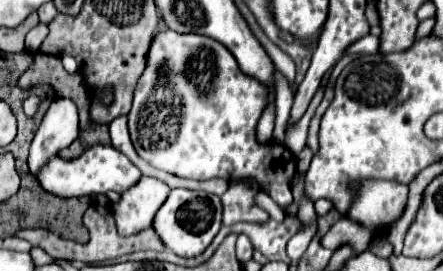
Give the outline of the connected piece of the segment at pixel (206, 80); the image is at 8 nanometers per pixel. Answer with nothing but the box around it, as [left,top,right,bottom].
[128,31,296,209]

